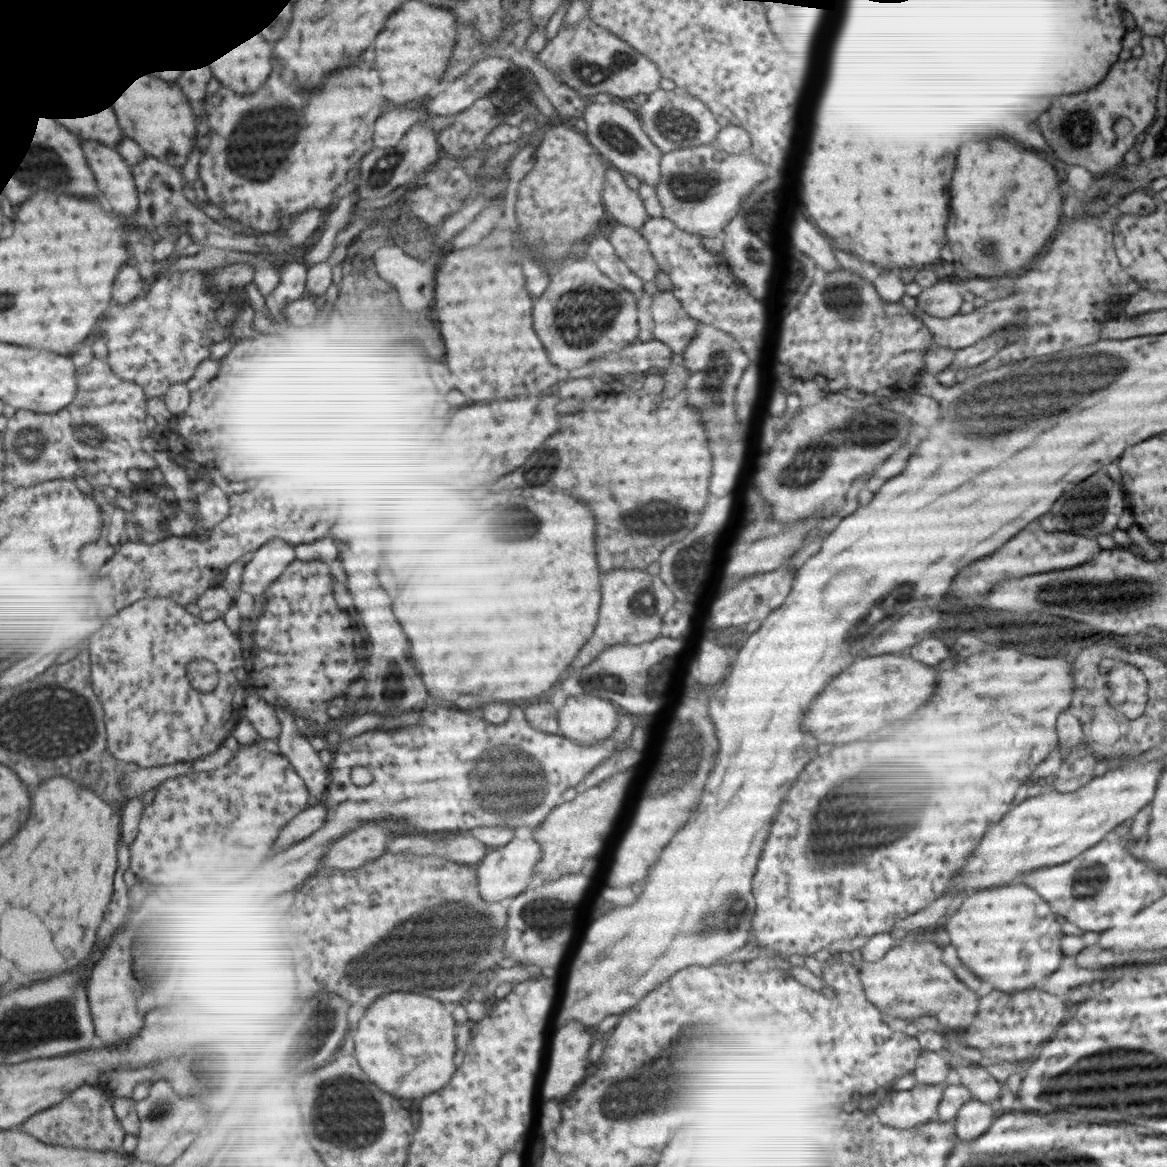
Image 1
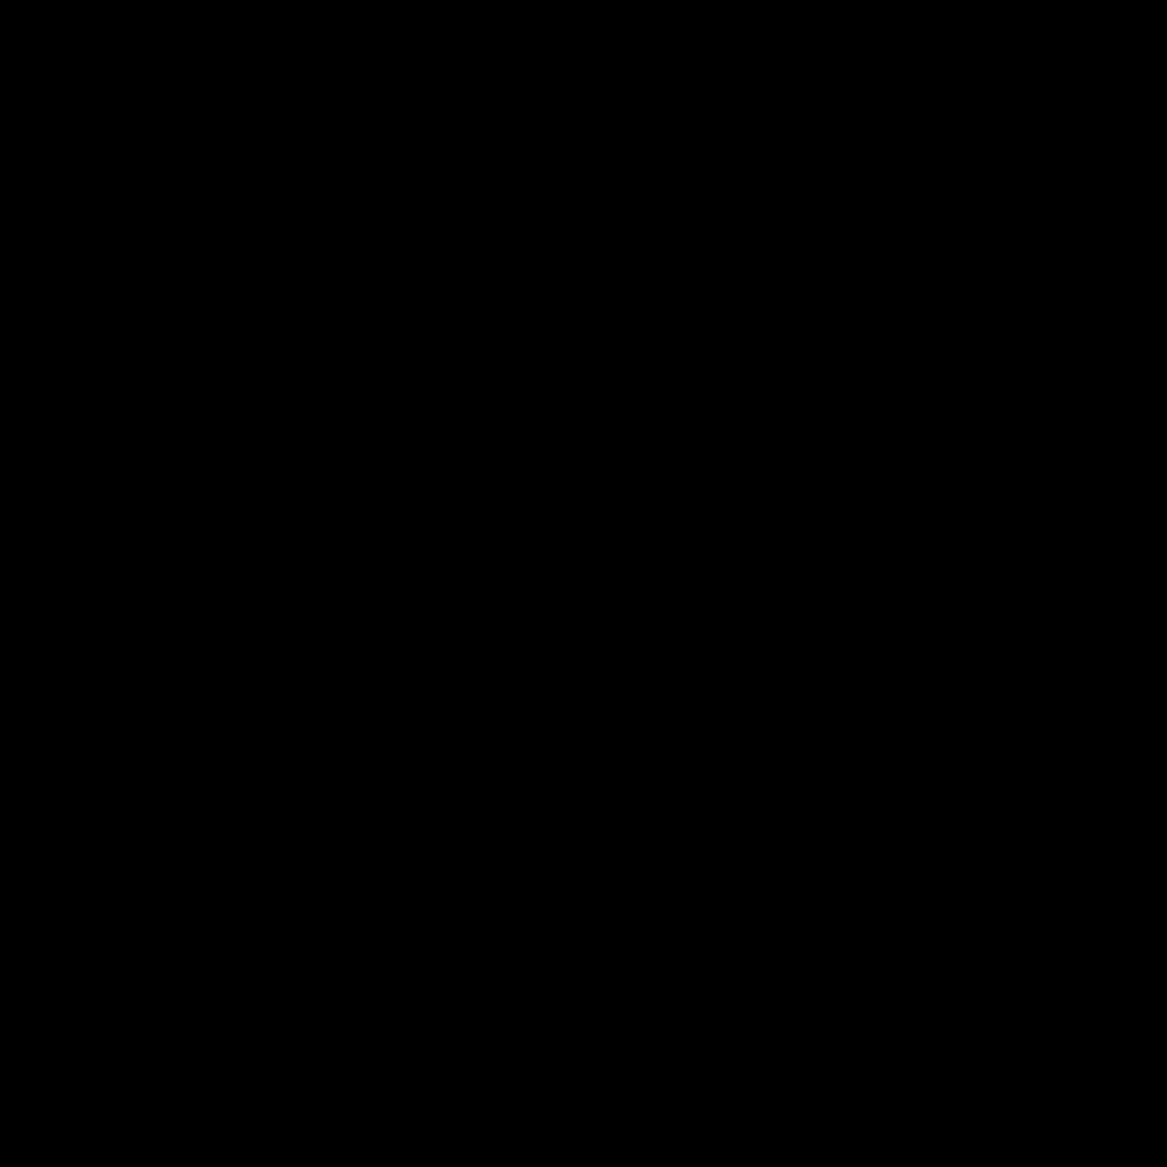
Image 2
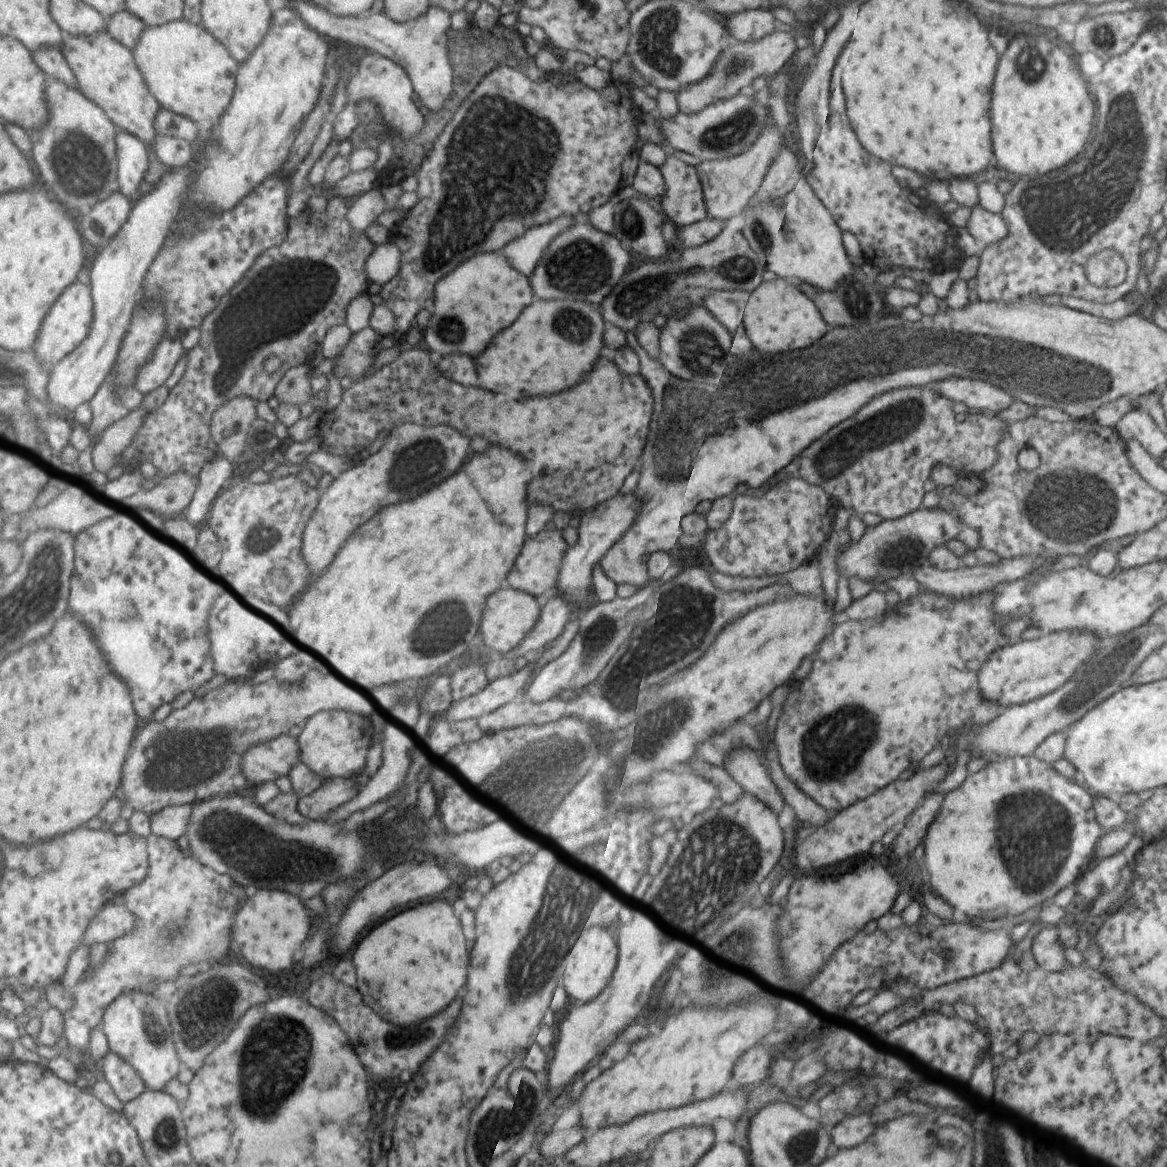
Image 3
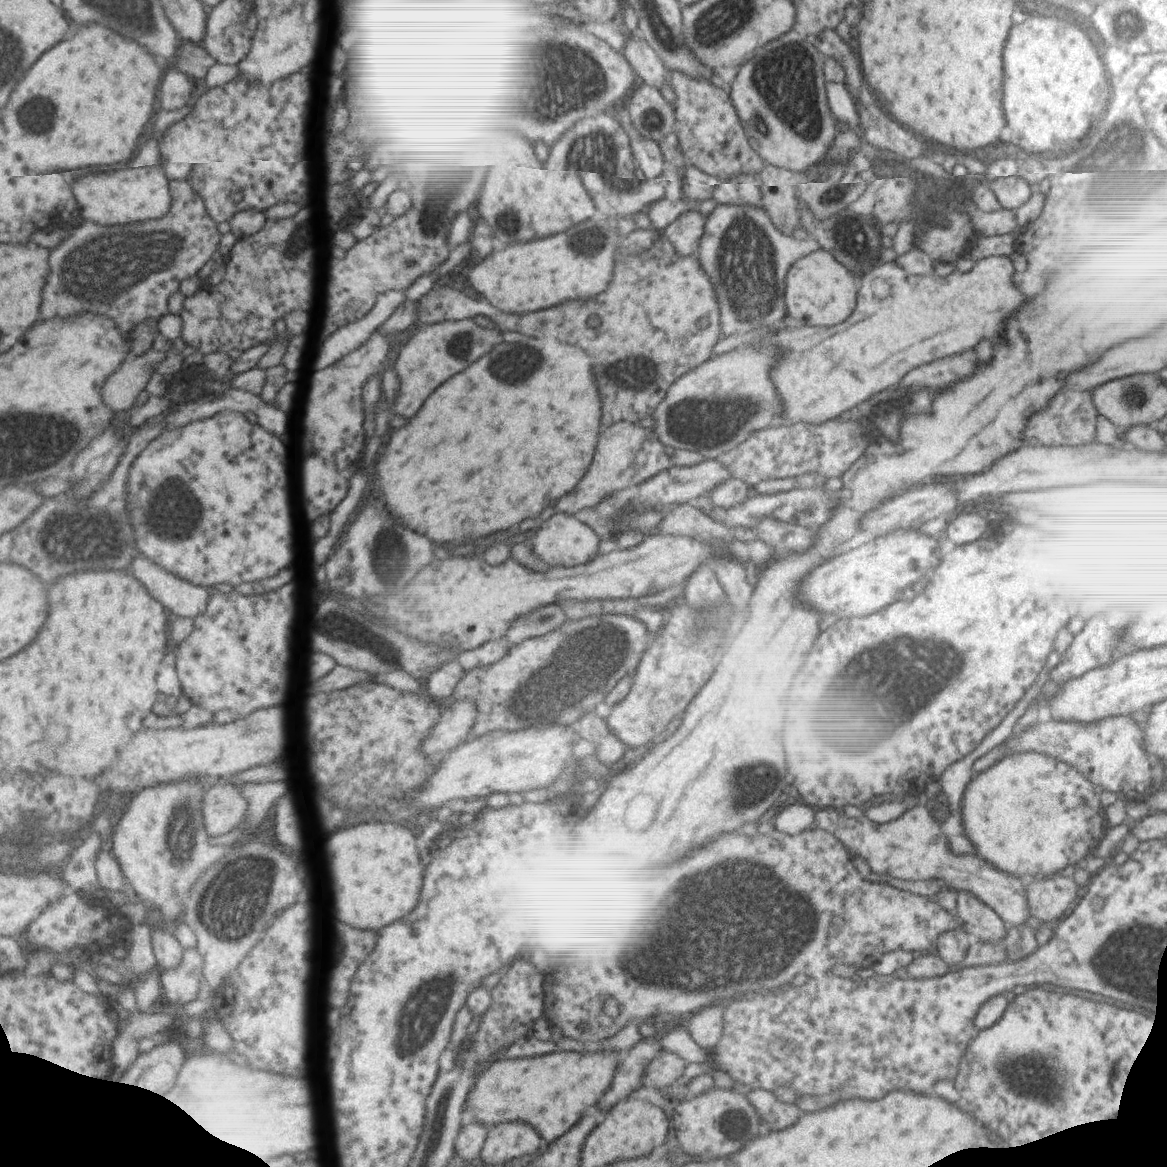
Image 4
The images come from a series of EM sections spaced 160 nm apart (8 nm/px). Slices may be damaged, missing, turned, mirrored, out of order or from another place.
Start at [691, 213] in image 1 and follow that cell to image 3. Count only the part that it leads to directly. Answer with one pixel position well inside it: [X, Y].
[734, 69]

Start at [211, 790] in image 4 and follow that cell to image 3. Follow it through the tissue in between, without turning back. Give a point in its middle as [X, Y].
[114, 923]

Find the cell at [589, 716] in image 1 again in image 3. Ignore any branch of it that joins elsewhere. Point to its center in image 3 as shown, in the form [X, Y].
[508, 616]

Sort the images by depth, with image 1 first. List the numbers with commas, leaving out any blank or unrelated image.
1, 4, 3

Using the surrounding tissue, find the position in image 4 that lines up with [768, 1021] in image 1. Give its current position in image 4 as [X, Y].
[782, 879]

